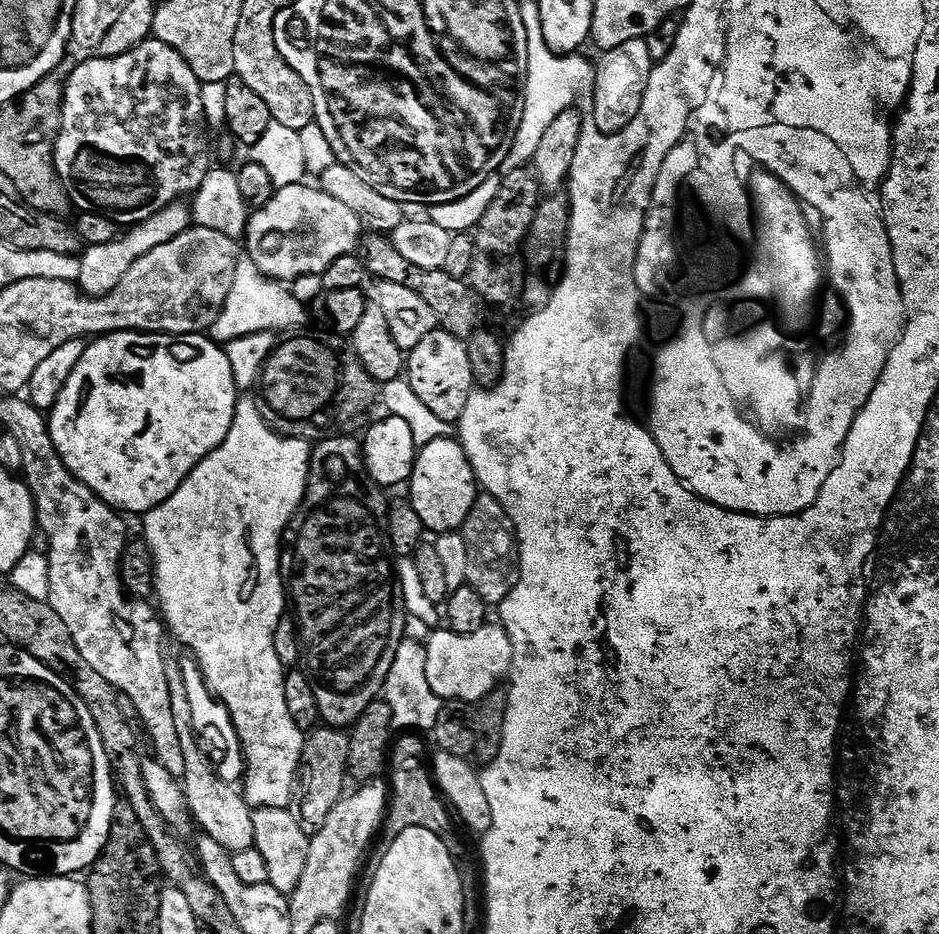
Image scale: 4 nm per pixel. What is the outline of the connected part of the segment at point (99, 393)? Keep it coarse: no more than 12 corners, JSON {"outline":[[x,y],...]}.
{"outline":[[204,334],[95,337],[50,409],[78,482],[147,514],[234,422]]}

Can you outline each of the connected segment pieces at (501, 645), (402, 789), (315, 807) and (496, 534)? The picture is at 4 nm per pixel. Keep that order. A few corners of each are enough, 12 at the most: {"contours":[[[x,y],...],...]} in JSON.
{"contours":[[[499,623],[433,631],[426,680],[444,702],[478,704],[509,679]],[[416,734],[390,748],[382,836],[425,828],[447,837],[453,817]],[[320,726],[305,739],[298,819],[321,828],[345,795],[350,735]],[[477,495],[462,535],[468,584],[498,606],[520,581],[504,508]]]}

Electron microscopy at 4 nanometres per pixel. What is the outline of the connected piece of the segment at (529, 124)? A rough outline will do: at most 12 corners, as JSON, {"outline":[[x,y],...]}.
{"outline":[[539,3],[520,13],[528,39],[522,122],[500,167],[531,165],[536,141],[580,91],[594,64],[542,38]]}

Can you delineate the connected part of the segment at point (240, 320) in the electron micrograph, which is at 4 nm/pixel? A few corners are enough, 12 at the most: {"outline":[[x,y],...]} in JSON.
{"outline":[[237,255],[234,286],[211,335],[227,346],[271,329],[304,324],[291,287]]}

